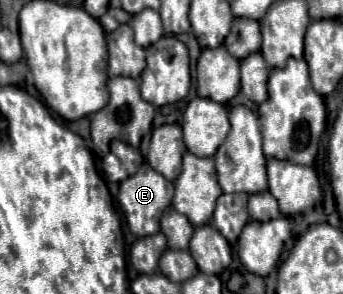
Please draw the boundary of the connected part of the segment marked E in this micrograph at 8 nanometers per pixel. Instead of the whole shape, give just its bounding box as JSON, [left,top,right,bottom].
[118,164,174,238]

